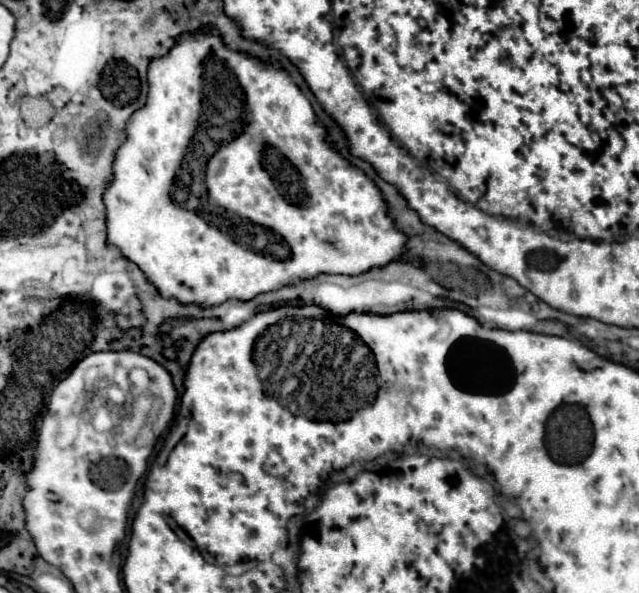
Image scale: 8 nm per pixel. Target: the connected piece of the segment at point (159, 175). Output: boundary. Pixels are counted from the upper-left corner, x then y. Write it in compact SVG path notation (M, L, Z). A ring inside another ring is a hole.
M203 26L195 32L183 32L163 56L151 60L147 68L147 102L135 110L125 124L127 140L117 148L113 160L113 180L103 192L105 204L105 232L107 244L115 246L129 262L137 264L145 278L157 288L159 296L173 298L179 304L199 304L211 308L227 300L253 300L259 294L275 292L283 286L293 286L299 280L311 280L319 274L347 274L359 276L371 268L383 268L393 260L399 260L407 248L407 234L401 232L395 220L389 216L387 202L383 200L377 184L367 178L359 168L345 160L333 142L327 140L327 128L319 124L309 98L291 80L287 70L279 62L263 62L261 58L245 52L231 50L223 44L221 36L211 26Z

